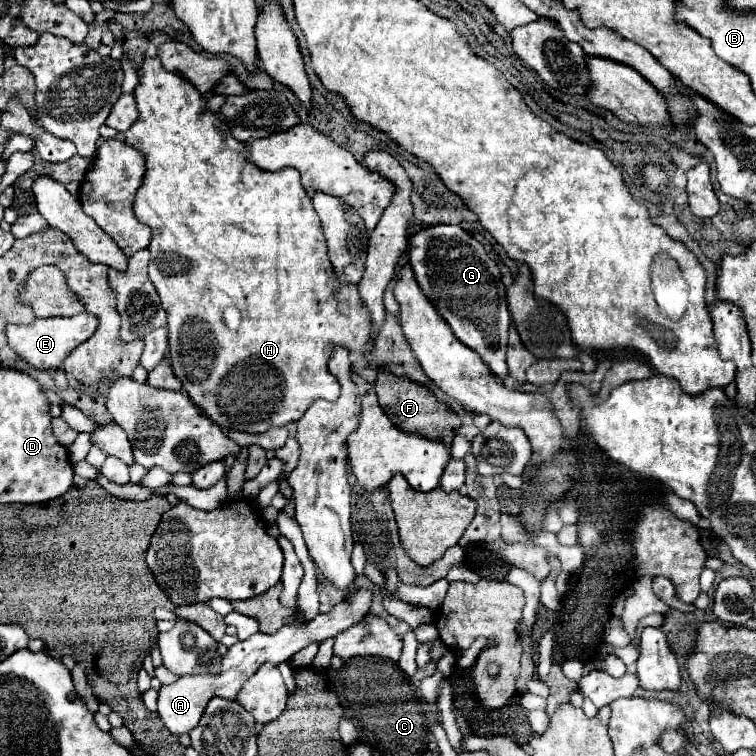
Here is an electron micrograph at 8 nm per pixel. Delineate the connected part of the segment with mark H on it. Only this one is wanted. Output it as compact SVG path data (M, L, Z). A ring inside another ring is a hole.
M143 58L141 64L141 80L135 88L135 102L139 112L139 122L135 122L125 132L125 142L131 148L137 148L145 154L145 176L141 182L141 188L135 194L133 210L137 220L147 224L153 230L153 238L149 244L151 252L151 264L149 264L149 278L155 284L163 308L169 312L167 330L169 330L169 350L171 350L171 366L175 376L183 382L183 390L191 396L191 400L205 408L209 418L223 426L225 430L239 430L239 432L267 432L273 426L285 426L289 422L299 420L305 410L317 400L337 400L339 398L339 384L335 382L335 376L327 370L327 360L335 346L343 346L345 350L359 350L359 352L371 352L373 346L371 338L371 316L367 306L361 302L359 290L355 284L341 284L333 276L333 266L329 264L325 238L321 232L321 224L317 220L317 212L311 204L311 198L307 196L305 188L301 188L300 173L292 167L276 172L261 172L255 164L249 164L245 152L249 152L247 144L233 138L229 132L229 126L221 120L219 112L207 114L207 98L203 98L197 88L185 80L179 72L169 72L163 68L163 64L157 58ZM273 288L293 288L293 292L273 292ZM229 308L237 308L241 312L241 320L229 322L225 312ZM193 324L205 324L203 330L191 330Z

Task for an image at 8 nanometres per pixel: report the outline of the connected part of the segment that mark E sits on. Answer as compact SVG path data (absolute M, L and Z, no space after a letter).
M77 314L73 318L57 316L57 318L51 318L51 322L47 322L47 318L37 318L27 326L25 324L9 324L7 326L7 344L29 366L41 368L41 370L55 370L63 364L63 360L67 358L67 354L73 348L77 348L79 344L83 344L85 340L91 338L95 328L97 328L97 318L93 314Z

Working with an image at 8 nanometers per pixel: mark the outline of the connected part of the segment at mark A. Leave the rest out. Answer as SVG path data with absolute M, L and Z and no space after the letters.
M355 590L353 596L349 596L349 600L337 604L331 608L331 612L327 614L319 614L317 618L303 622L299 626L283 626L281 630L277 630L275 634L263 634L257 632L253 634L249 640L245 642L237 642L235 646L231 646L227 650L227 654L223 656L223 666L221 672L215 676L183 676L177 682L169 684L169 686L161 686L159 690L159 710L157 714L161 716L163 724L167 726L167 730L171 734L189 734L197 724L199 718L207 706L207 702L213 696L225 696L225 698L235 698L237 692L241 690L243 682L247 678L251 678L257 668L265 662L273 662L273 664L281 664L287 662L295 652L299 652L301 648L317 642L325 642L327 638L337 636L339 632L347 630L349 626L361 622L361 618L369 612L369 604L371 604L371 592L369 590Z

